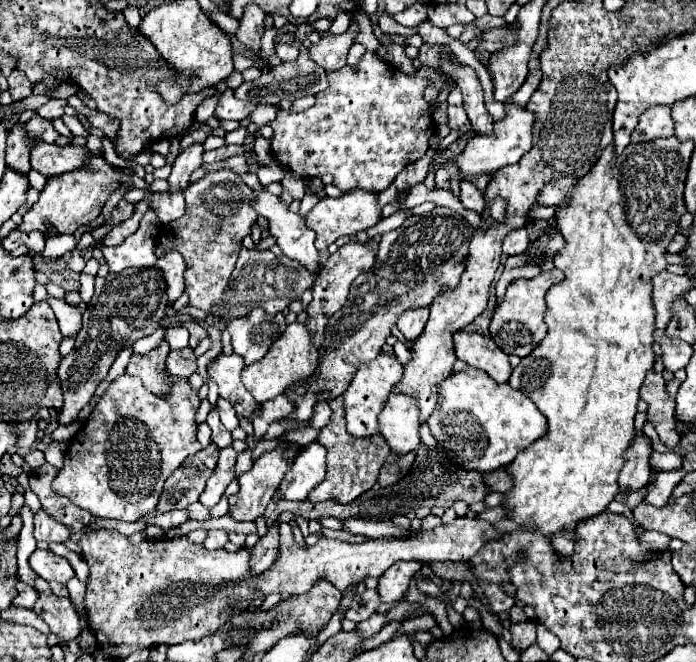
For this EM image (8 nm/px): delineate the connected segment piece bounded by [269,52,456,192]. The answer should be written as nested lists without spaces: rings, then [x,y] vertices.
[[[365,52],[357,66],[343,66],[335,72],[327,72],[327,76],[329,88],[325,92],[315,94],[315,106],[303,112],[277,110],[275,120],[269,124],[273,128],[271,150],[277,162],[297,176],[313,178],[323,176],[325,172],[333,174],[333,184],[339,190],[351,188],[365,188],[375,192],[385,190],[395,180],[397,172],[401,172],[411,162],[419,160],[429,148],[433,120],[431,108],[423,98],[425,88],[433,84],[440,92],[444,88],[452,91],[456,87],[455,81],[439,70],[421,66],[415,74],[403,74],[397,68],[381,62],[373,52]]]

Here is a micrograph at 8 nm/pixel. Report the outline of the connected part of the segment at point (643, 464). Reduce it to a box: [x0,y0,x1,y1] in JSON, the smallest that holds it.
[619,434,649,488]

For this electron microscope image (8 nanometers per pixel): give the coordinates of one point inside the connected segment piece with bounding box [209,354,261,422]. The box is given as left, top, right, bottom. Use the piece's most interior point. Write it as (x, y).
(226, 370)

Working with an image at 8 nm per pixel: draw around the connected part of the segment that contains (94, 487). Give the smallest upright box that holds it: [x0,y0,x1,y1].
[53,376,201,522]

